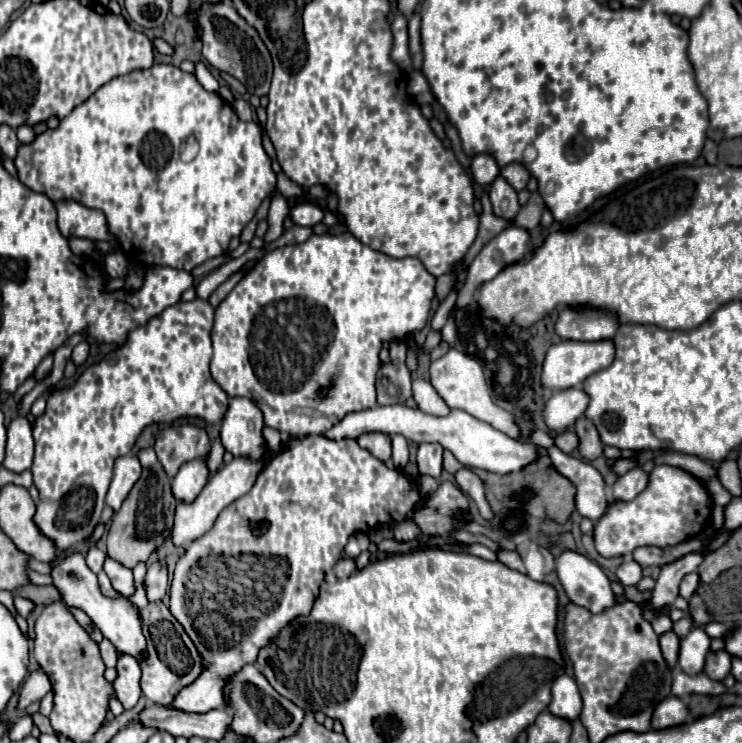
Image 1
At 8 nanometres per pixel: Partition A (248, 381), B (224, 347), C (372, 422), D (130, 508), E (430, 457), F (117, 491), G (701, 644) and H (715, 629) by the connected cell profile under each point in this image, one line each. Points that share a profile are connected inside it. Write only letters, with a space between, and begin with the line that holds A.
A B
C
D
E
F
G
H

